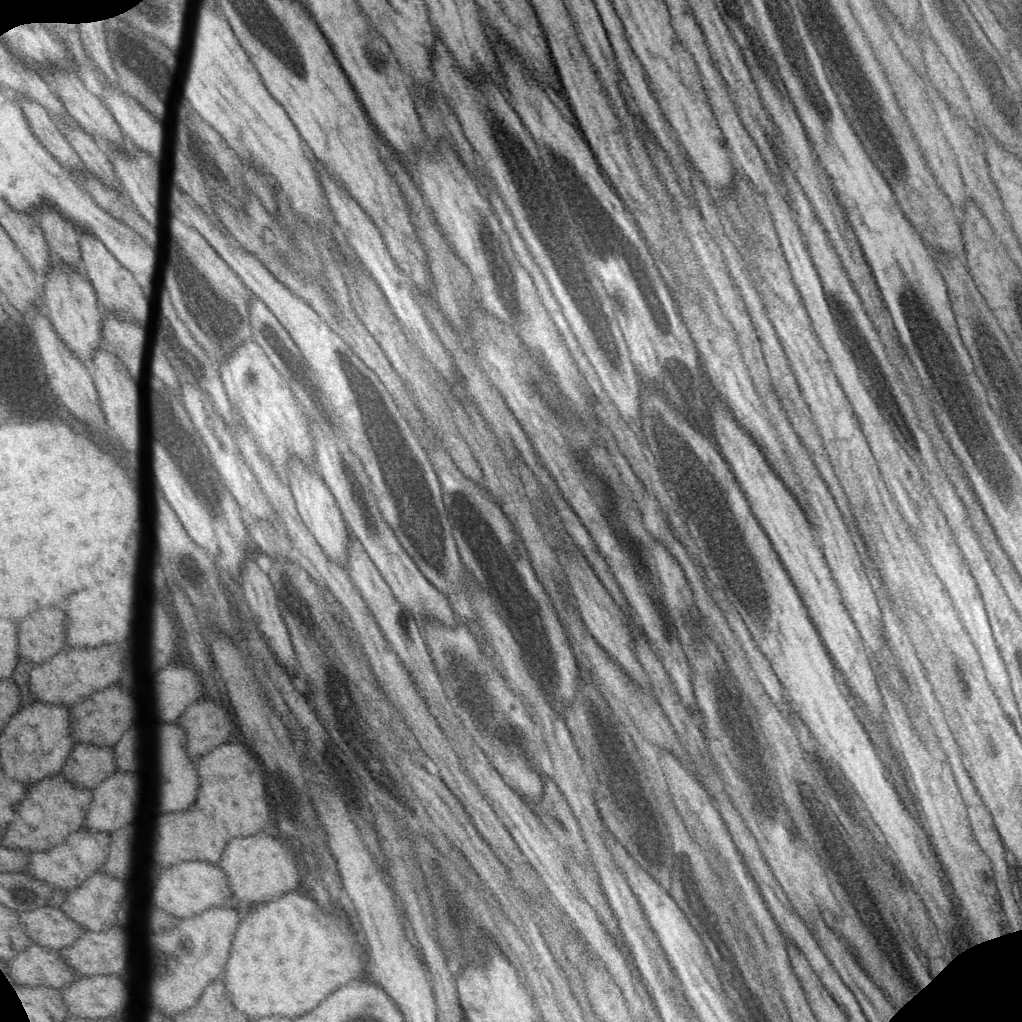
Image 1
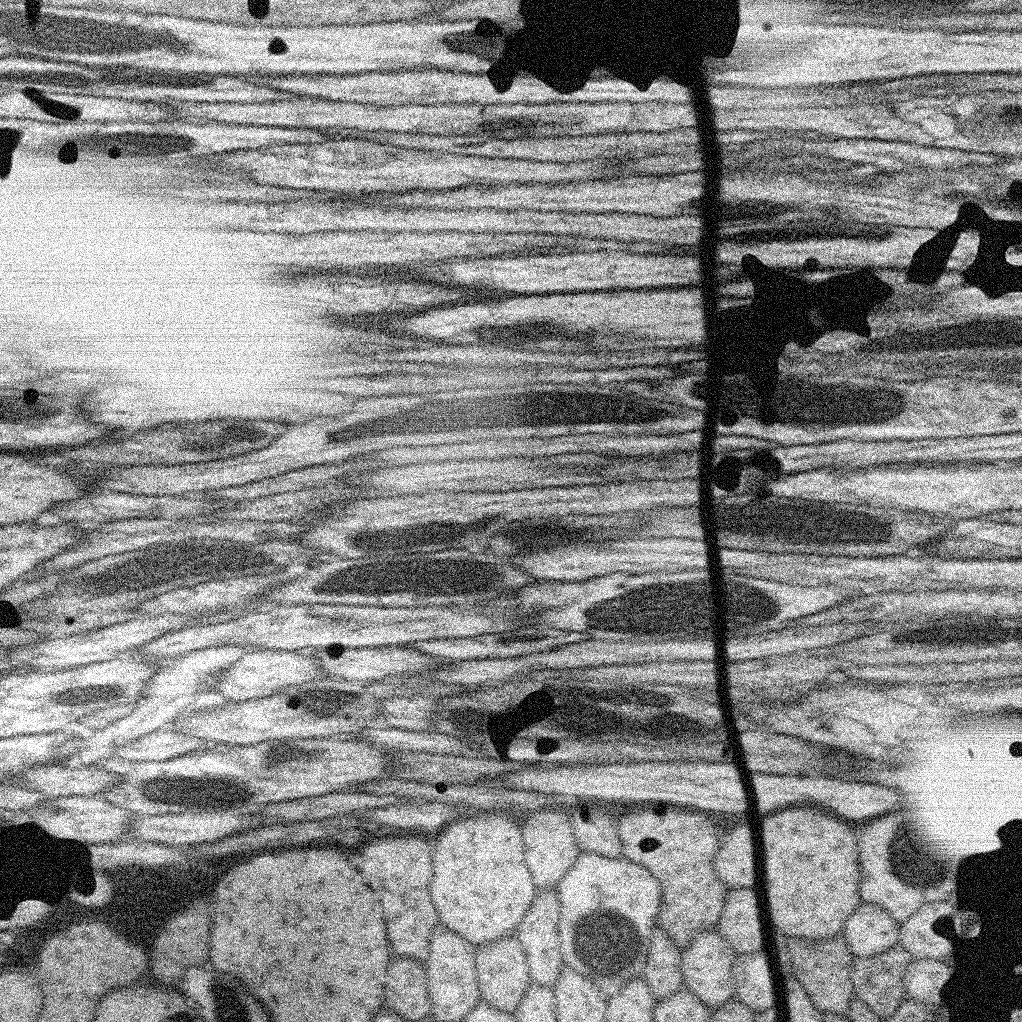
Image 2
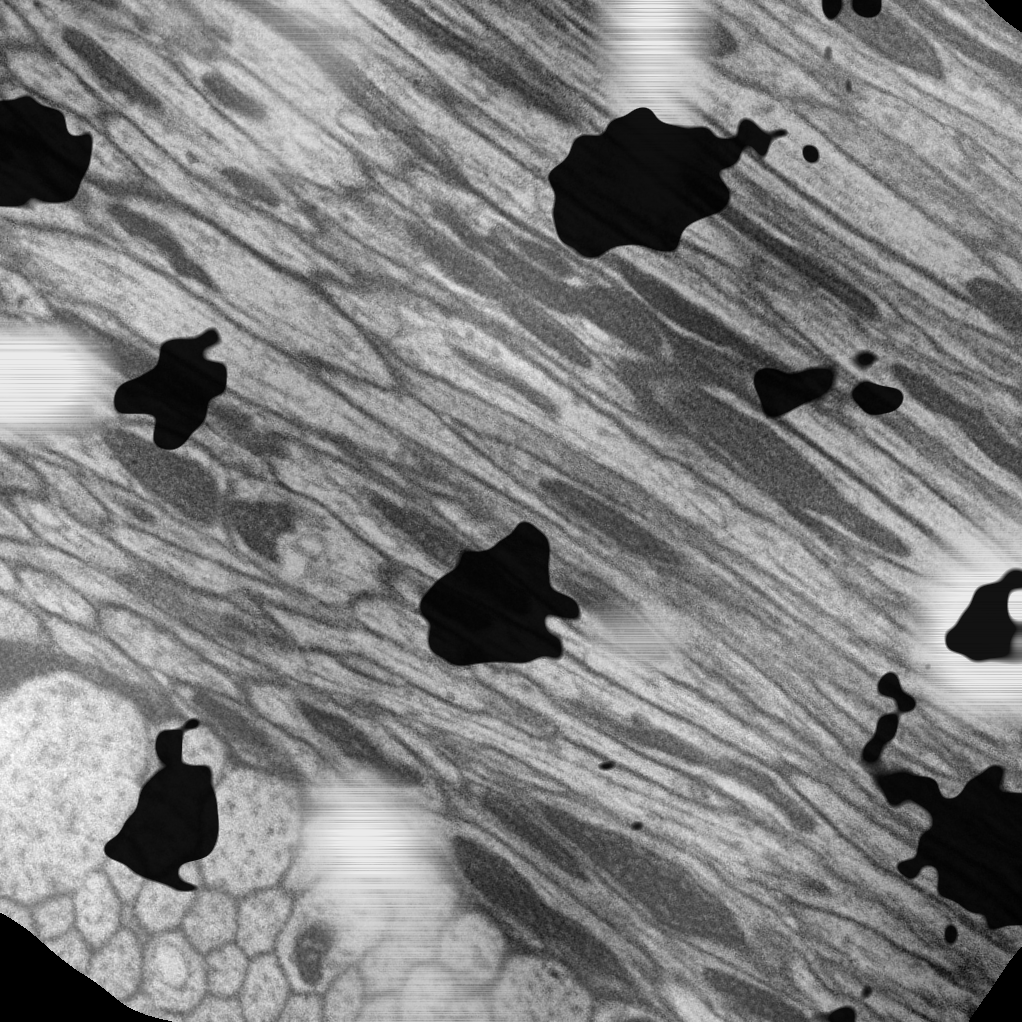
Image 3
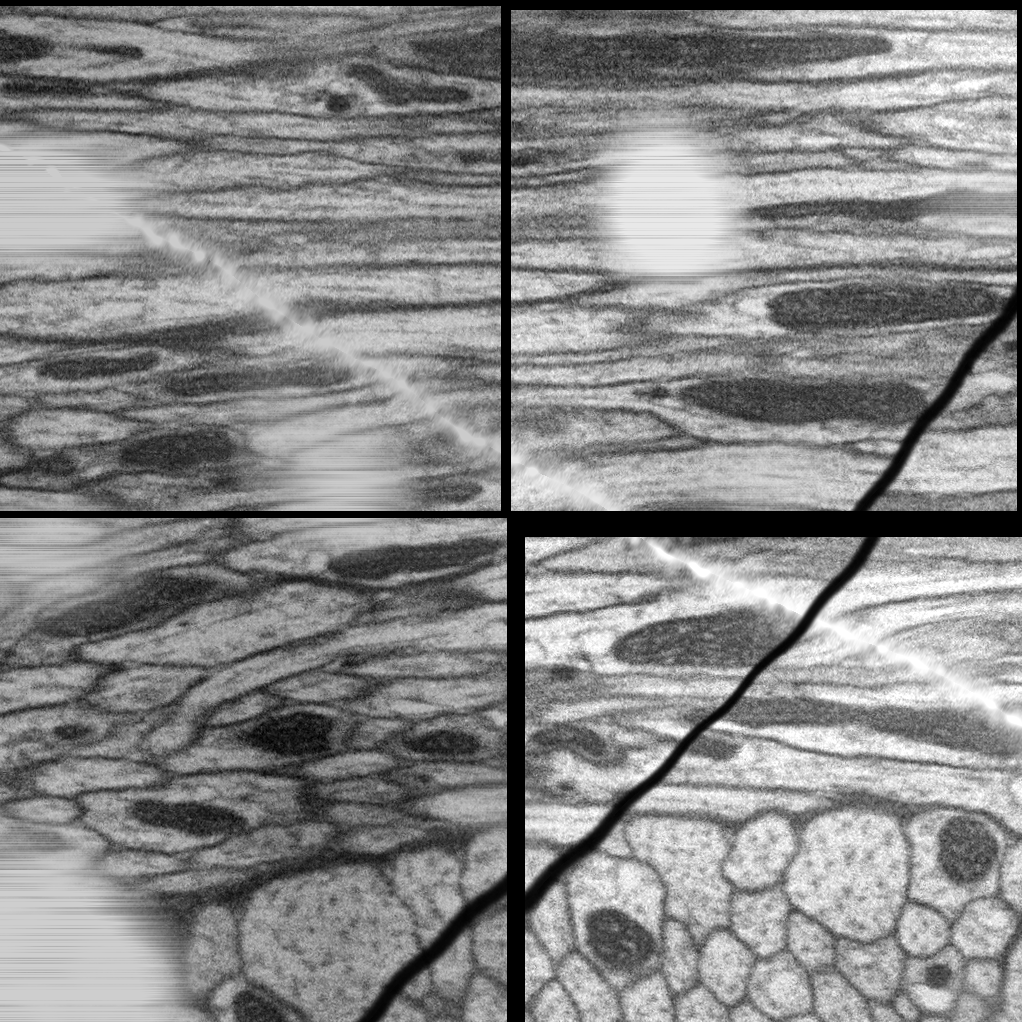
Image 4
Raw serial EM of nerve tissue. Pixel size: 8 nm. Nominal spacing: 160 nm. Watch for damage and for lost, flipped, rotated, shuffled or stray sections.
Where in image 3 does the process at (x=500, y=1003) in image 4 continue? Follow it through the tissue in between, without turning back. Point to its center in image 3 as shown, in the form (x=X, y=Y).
(x=175, y=977)

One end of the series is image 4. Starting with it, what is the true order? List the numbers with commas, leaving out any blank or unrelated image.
4, 2, 1, 3

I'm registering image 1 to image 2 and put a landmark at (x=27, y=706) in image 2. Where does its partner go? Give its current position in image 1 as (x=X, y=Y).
(x=142, y=165)

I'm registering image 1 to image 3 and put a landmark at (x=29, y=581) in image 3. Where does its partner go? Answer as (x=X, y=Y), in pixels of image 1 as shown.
(x=70, y=340)

